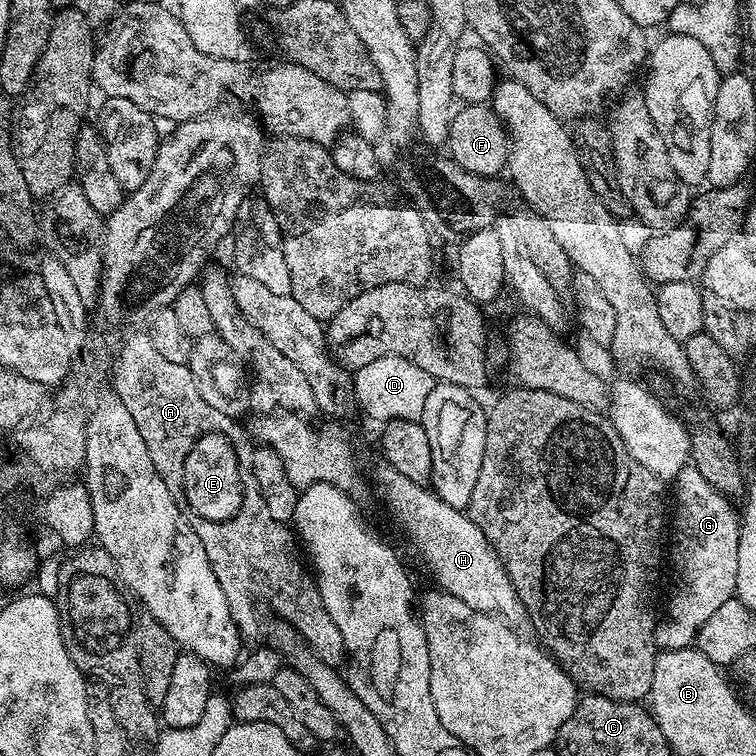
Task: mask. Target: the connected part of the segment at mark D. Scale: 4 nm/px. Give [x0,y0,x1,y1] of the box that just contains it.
[354,356,434,422]

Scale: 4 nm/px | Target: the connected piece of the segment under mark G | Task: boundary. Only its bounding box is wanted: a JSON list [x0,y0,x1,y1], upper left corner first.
[656,466,741,652]

